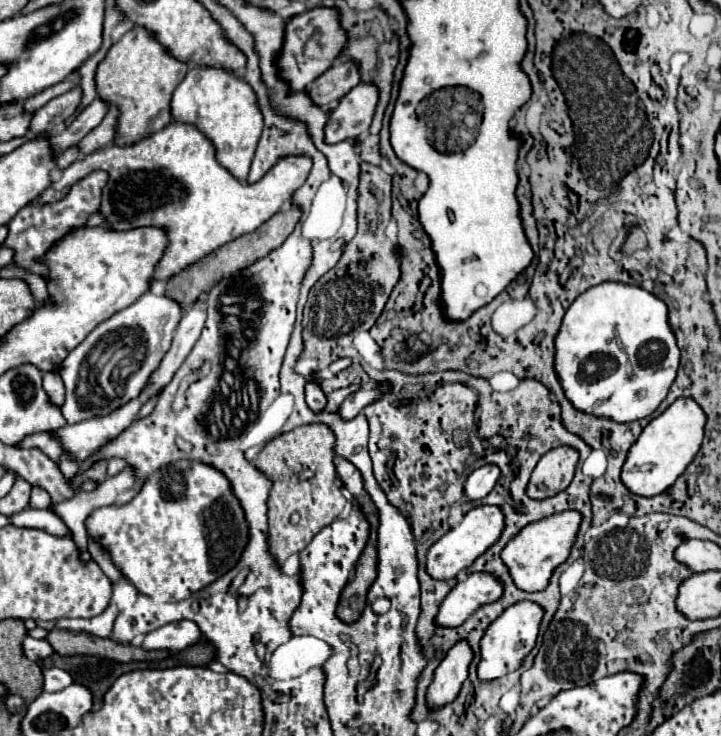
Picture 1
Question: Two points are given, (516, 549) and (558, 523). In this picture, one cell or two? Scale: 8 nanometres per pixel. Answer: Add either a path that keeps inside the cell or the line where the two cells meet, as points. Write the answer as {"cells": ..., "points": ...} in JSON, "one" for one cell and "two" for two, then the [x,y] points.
{"cells":"one","points":[[538,541]]}

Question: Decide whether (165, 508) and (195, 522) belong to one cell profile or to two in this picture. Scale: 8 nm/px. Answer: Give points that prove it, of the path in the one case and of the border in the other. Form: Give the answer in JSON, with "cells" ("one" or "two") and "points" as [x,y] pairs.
{"cells":"one","points":[[180,515]]}

